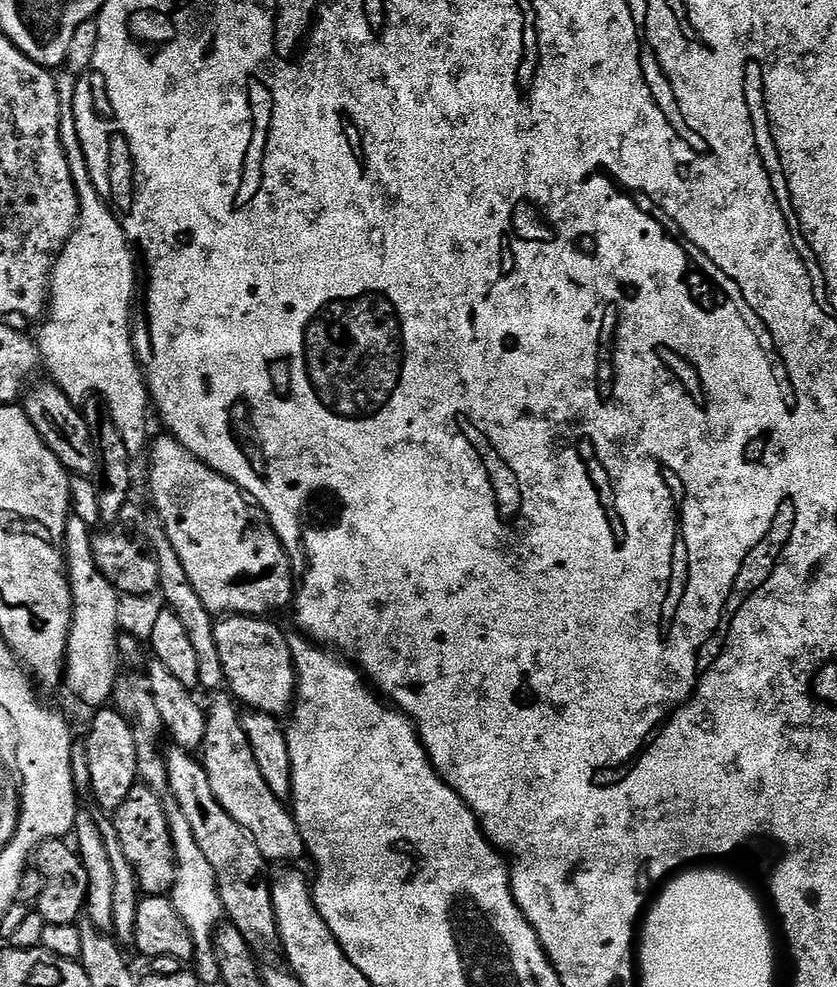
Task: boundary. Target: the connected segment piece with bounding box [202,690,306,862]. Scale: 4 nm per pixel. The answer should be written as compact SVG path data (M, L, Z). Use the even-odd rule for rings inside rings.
M224 690L217 691L213 696L216 697L212 705L206 708L202 763L210 782L210 790L214 790L214 798L218 798L222 810L226 810L226 814L230 814L230 818L234 818L242 830L252 835L265 860L275 862L296 860L300 855L303 857L306 849L295 815L289 805L279 800L270 786L266 786L266 778L262 778L262 770L258 770L258 762L254 762L254 750L250 750L250 738L246 738L242 712L237 701Z

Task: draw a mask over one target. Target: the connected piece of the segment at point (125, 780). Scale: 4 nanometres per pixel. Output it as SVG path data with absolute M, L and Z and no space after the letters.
M104 706L95 714L92 729L88 732L86 751L90 762L90 782L88 788L96 799L99 811L114 814L122 802L130 796L130 790L138 783L138 751L134 742L134 730L124 713L112 706Z

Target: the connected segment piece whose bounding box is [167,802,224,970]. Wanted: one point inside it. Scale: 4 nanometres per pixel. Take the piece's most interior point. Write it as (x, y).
(195, 895)

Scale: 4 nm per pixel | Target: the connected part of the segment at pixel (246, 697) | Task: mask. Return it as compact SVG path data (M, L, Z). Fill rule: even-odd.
M228 614L223 618L217 619L215 621L216 629L214 630L214 642L218 642L218 658L222 658L222 670L224 671L224 679L226 681L227 687L230 689L231 695L235 697L241 705L247 706L249 709L255 710L257 712L265 712L271 716L277 718L284 718L291 713L294 707L294 701L296 699L296 685L298 683L296 679L296 664L292 661L292 651L288 645L288 636L286 632L283 632L276 624L271 624L271 619L261 618L256 614Z

